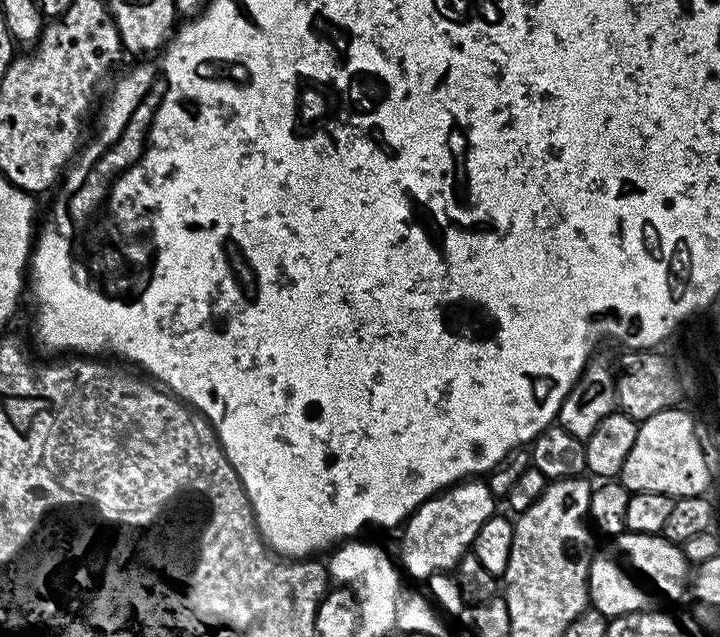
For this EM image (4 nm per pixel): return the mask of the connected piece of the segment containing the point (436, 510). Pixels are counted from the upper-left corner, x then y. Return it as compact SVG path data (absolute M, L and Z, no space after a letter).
M480 478L462 480L436 496L431 496L429 500L423 500L402 528L404 538L400 542L398 564L403 575L427 582L433 576L451 573L481 539L480 531L484 523L495 514L496 504L497 497L492 495L487 483Z

